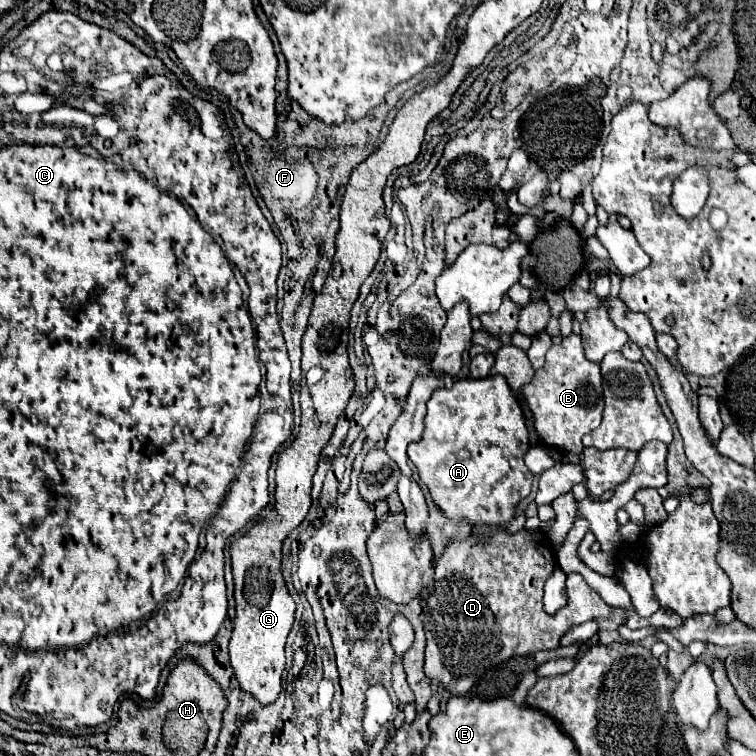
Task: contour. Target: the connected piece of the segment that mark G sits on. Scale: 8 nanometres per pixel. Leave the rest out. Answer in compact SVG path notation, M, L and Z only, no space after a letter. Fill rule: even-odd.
M273 516L273 526L253 526L243 538L233 540L229 548L233 582L235 582L235 604L237 616L233 620L233 632L229 642L229 660L239 688L249 692L261 706L269 706L277 700L281 692L281 674L285 668L285 640L291 632L295 620L295 602L289 596L283 576L281 576L281 544L287 534L301 524L305 516Z

